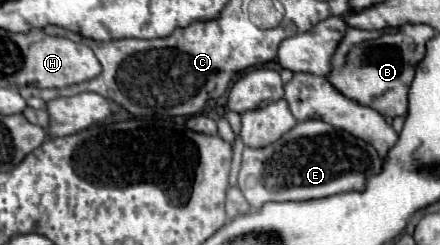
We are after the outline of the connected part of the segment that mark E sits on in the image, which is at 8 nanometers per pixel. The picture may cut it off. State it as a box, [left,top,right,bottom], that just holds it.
[238,120,382,208]

